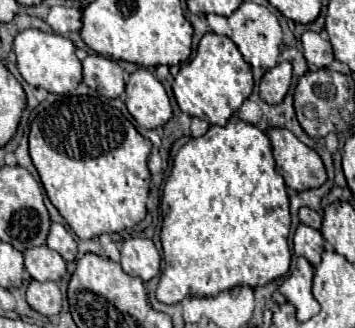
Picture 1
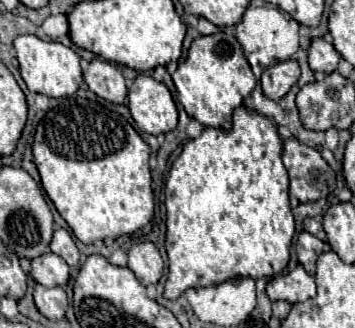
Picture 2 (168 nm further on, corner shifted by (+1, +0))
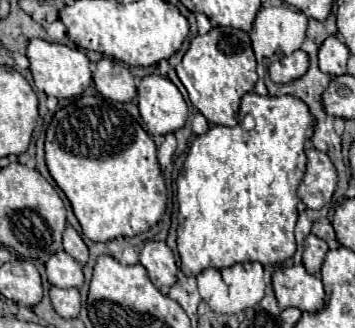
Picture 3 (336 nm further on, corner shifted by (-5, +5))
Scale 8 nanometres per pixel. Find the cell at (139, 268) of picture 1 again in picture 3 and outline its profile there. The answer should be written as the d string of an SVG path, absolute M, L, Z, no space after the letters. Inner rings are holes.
M155 240L145 242L141 250L141 264L145 266L151 282L159 290L167 290L171 284L175 284L177 264L173 252L165 242L155 242Z

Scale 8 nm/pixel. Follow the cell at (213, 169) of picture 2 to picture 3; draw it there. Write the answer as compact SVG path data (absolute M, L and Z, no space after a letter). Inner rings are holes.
M249 92L241 100L239 118L241 120L235 128L211 126L207 134L197 136L191 142L183 172L177 176L177 250L185 276L197 276L207 268L229 268L239 262L261 262L263 266L273 266L283 264L295 254L293 230L299 216L297 186L307 160L303 144L313 134L309 108L295 96L275 98Z

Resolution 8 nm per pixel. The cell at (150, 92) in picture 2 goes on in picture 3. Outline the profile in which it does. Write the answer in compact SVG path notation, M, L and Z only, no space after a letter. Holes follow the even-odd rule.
M149 74L139 82L137 104L151 136L175 132L187 122L189 110L183 94L161 74Z

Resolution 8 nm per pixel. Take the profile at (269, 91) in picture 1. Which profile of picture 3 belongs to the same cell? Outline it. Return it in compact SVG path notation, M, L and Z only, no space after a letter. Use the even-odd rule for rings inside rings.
M303 50L293 52L291 56L285 56L283 60L277 60L269 66L269 76L275 84L289 84L297 78L301 78L307 72L309 58Z

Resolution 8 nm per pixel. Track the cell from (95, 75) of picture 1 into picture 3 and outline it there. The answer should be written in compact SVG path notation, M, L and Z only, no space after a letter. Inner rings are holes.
M101 58L95 64L93 82L95 82L95 88L101 92L101 96L109 100L131 102L137 94L135 80L129 68L123 62L117 62L113 58Z

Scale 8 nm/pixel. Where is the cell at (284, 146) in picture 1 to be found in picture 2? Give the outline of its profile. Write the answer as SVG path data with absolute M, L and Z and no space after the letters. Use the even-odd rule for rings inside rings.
M297 139L285 141L283 163L291 179L289 193L301 203L327 197L335 189L335 171L317 149L307 147Z

